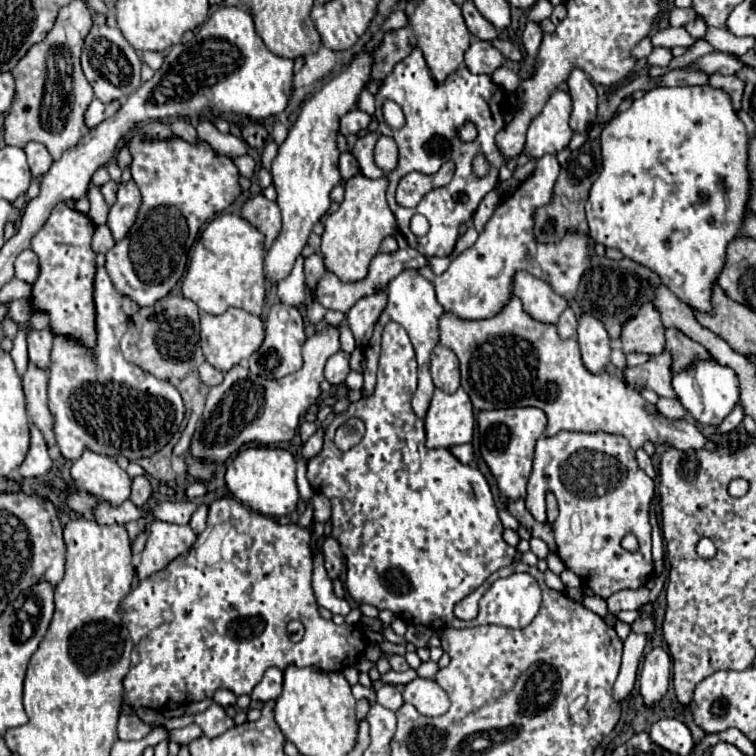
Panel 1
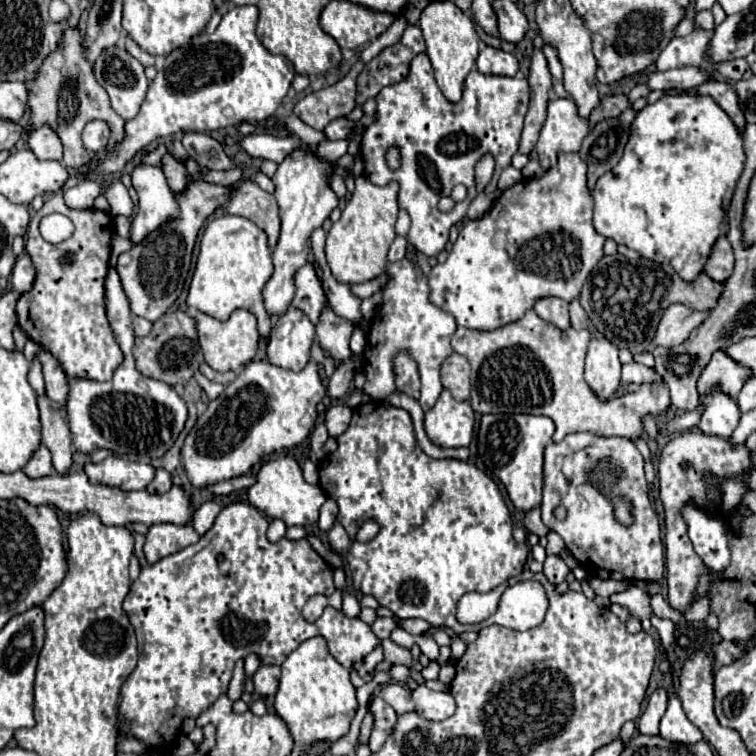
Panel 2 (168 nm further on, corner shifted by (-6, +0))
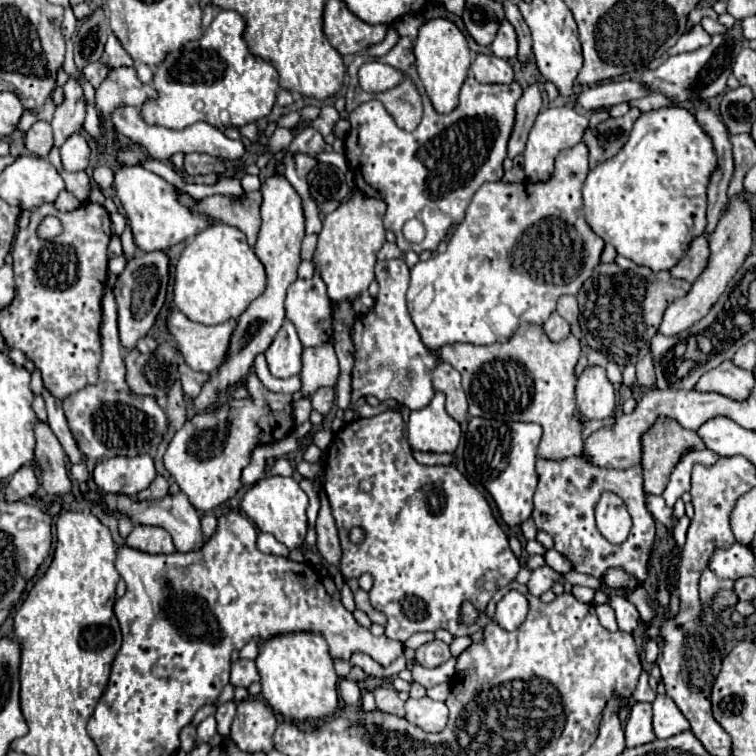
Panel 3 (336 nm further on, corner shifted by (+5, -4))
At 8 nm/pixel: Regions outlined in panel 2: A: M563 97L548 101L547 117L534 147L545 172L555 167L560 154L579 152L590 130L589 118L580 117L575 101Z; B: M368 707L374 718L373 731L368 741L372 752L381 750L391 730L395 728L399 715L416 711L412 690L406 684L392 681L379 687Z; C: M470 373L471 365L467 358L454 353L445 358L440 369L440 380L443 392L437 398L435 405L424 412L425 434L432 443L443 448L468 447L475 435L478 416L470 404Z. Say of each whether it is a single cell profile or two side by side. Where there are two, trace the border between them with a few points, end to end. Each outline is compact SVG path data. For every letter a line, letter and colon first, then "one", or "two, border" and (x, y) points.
A: one
B: two, border (378, 691), (379, 695), (396, 712), (397, 716)
C: two, border (443, 388), (457, 400), (469, 402)

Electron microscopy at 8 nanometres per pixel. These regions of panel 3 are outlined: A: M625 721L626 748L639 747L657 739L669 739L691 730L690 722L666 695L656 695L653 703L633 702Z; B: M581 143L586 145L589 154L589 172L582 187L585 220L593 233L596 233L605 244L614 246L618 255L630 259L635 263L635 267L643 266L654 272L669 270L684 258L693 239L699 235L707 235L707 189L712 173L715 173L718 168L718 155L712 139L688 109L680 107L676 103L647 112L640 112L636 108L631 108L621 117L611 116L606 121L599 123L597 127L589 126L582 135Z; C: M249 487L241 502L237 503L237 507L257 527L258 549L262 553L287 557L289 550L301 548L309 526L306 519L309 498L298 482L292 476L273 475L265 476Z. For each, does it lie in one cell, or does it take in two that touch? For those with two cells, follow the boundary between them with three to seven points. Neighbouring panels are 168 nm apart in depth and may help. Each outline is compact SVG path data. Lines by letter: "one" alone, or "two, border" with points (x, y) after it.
A: two, border (653, 703), (652, 731), (656, 737)
B: two, border (641, 112), (633, 122), (627, 141), (621, 148), (610, 158), (589, 170)
C: two, border (258, 531), (269, 532), (288, 550)

